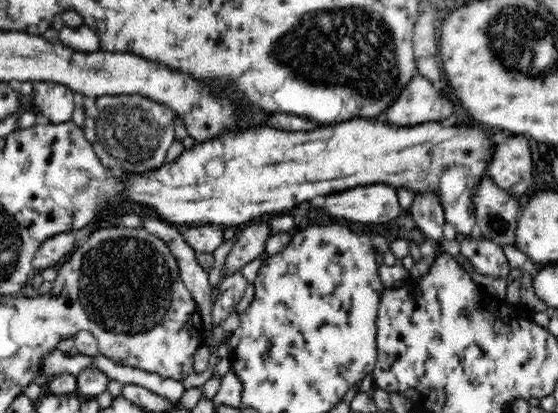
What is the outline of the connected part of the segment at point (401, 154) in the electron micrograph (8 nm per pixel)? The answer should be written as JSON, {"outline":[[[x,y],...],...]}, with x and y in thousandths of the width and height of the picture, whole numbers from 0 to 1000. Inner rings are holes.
{"outline":[[[634,286],[631,291],[616,291],[616,295],[602,298],[599,303],[568,305],[566,312],[556,317],[509,317],[478,305],[446,308],[434,315],[409,317],[375,334],[366,344],[349,344],[342,358],[330,361],[324,368],[326,373],[323,373],[315,387],[308,387],[308,392],[294,392],[283,412],[265,412],[265,416],[254,416],[254,421],[217,416],[219,421],[226,421],[220,462],[210,477],[190,487],[170,521],[213,521],[226,508],[263,511],[276,518],[287,533],[296,533],[305,542],[384,542],[396,550],[410,550],[439,542],[468,518],[480,518],[484,513],[514,513],[538,489],[548,489],[552,484],[557,489],[568,489],[572,482],[581,479],[582,472],[604,467],[618,455],[656,446],[692,446],[703,448],[706,455],[726,450],[728,455],[733,455],[735,465],[738,462],[742,467],[763,460],[781,462],[794,499],[799,538],[810,542],[823,574],[835,574],[853,567],[851,523],[841,477],[842,458],[853,441],[857,441],[857,436],[860,436],[864,421],[871,421],[871,407],[875,407],[873,387],[880,375],[878,358],[882,358],[882,349],[878,349],[878,341],[871,339],[871,329],[867,329],[864,315],[842,315],[842,310],[824,310],[824,315],[821,315],[821,310],[814,310],[814,305],[810,305],[810,310],[799,310],[792,308],[787,300],[787,293],[760,295],[760,300],[731,305],[728,310],[703,305],[701,300],[686,295],[685,288],[674,286]]]}

